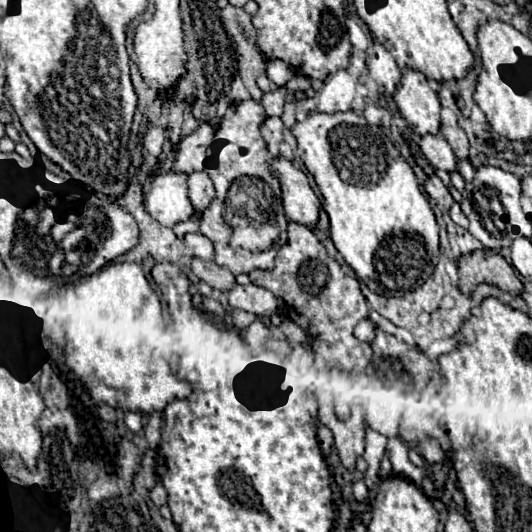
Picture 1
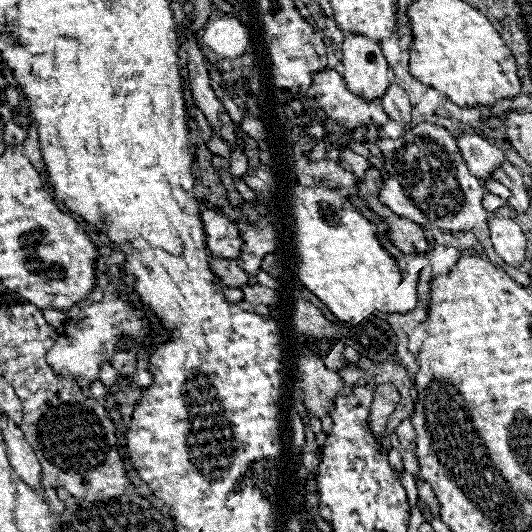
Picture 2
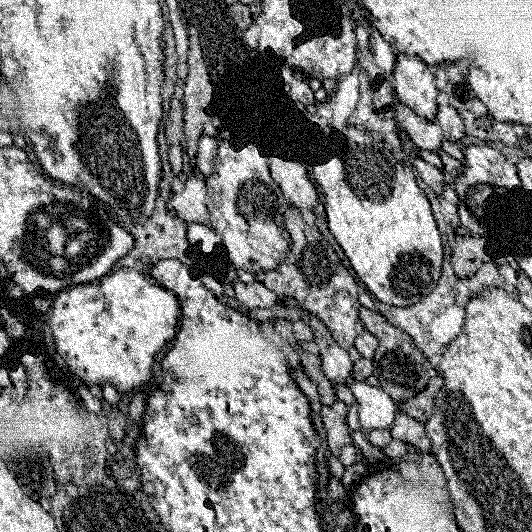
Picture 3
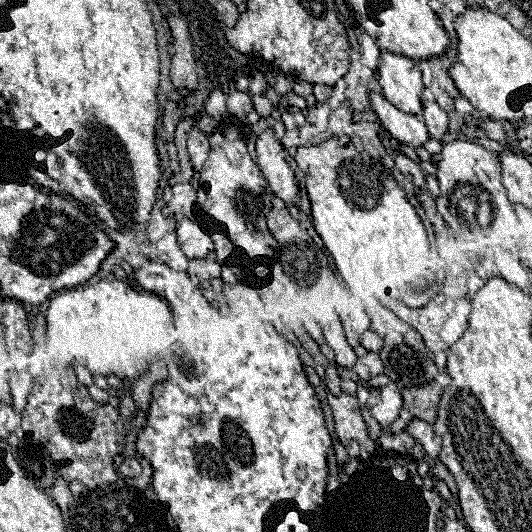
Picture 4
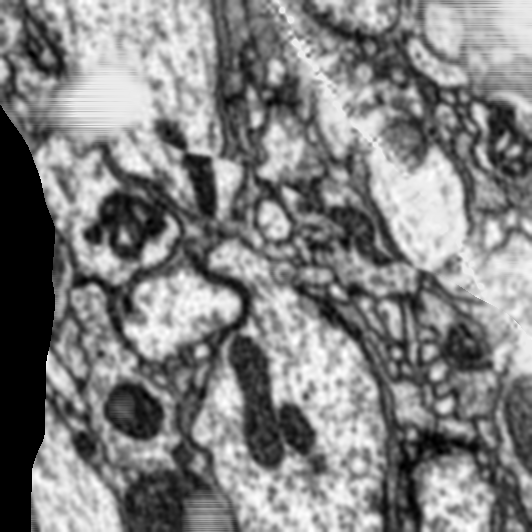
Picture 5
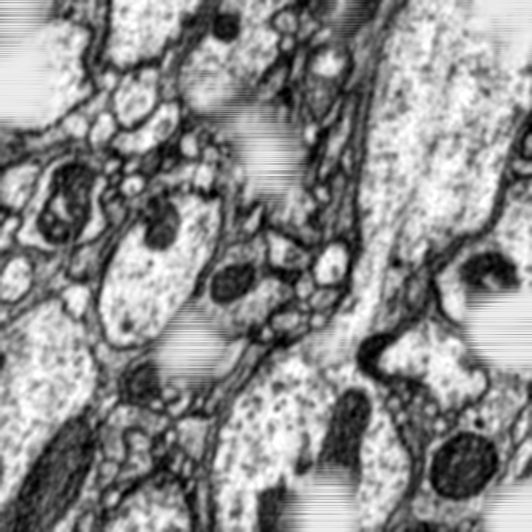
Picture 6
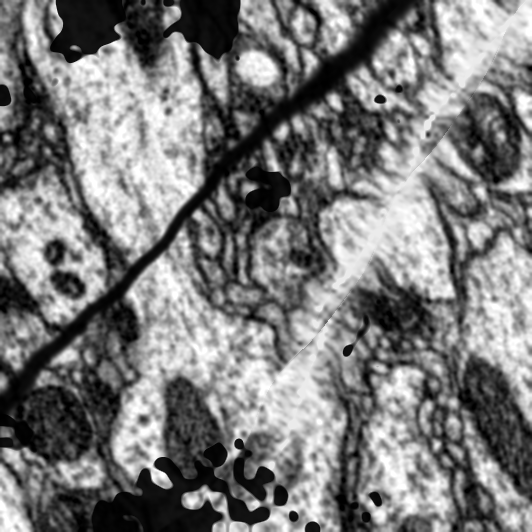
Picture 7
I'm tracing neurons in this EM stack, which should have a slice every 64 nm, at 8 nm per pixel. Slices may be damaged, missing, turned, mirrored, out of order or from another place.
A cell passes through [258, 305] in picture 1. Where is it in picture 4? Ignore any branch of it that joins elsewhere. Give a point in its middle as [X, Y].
[240, 298]

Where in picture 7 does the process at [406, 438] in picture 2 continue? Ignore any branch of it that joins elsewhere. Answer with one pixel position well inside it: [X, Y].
[453, 423]

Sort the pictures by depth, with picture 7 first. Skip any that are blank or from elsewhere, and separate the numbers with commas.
7, 2, 6, 5, 4, 3, 1

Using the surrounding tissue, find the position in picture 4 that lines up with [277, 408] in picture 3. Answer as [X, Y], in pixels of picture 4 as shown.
[287, 405]

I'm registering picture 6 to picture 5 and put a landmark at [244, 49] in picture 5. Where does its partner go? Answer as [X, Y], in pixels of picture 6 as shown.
[340, 112]

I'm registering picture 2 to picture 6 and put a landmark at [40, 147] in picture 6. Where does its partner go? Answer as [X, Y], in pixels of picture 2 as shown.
[467, 129]

